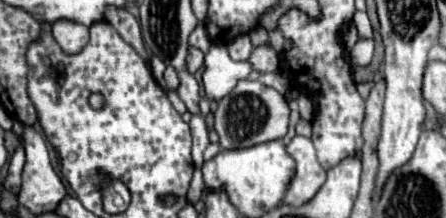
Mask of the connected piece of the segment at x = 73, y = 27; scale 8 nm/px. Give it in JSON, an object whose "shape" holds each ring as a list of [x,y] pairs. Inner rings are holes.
{"shape":[[[57,20],[53,24],[53,38],[65,52],[75,54],[89,42],[89,28],[71,20]]]}

